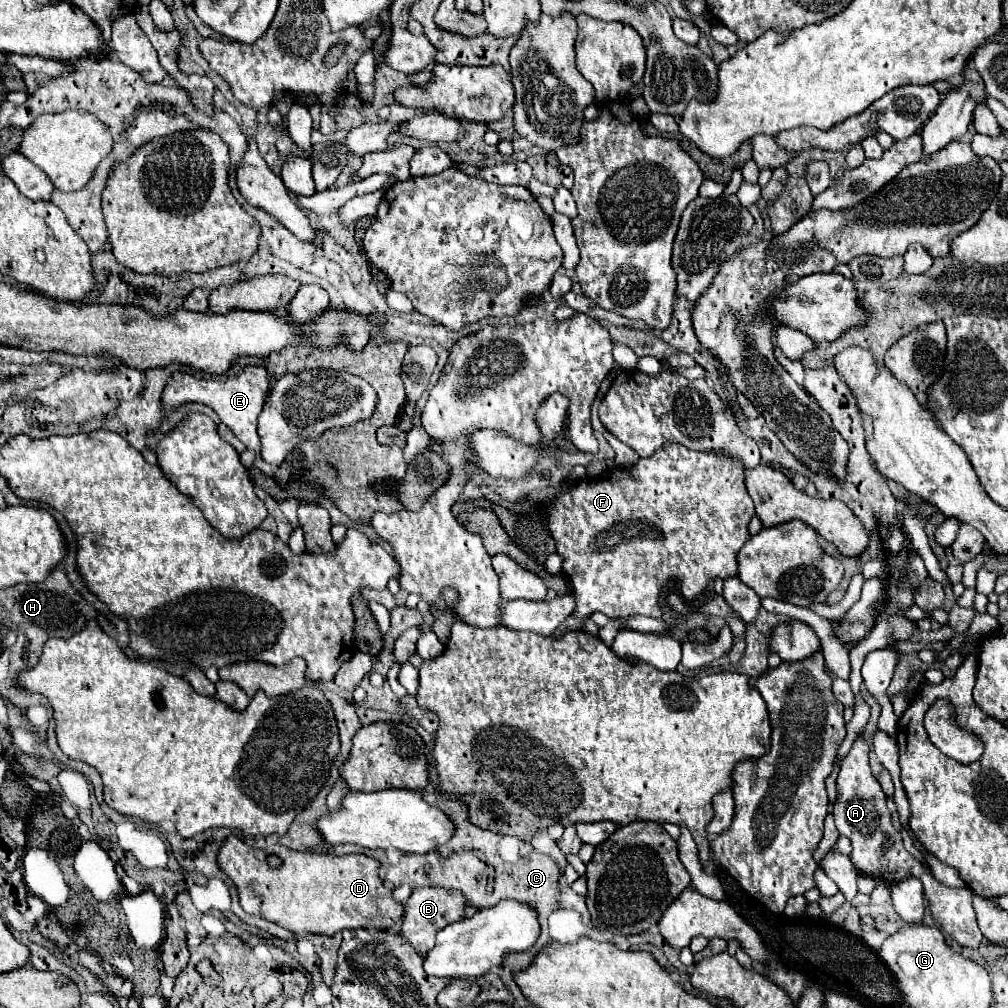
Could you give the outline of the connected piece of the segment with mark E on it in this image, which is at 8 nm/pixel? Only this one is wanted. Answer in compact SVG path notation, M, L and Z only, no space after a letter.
M251 365L245 371L241 371L241 375L237 377L229 377L225 381L219 379L197 379L189 373L173 373L171 379L167 381L167 387L163 391L163 407L165 409L173 409L179 407L183 403L203 403L207 407L211 407L221 423L225 423L235 437L245 443L247 449L253 449L255 453L259 453L259 433L257 433L257 417L263 411L263 405L267 403L271 391L271 381L269 381L269 373L265 367L261 365Z

